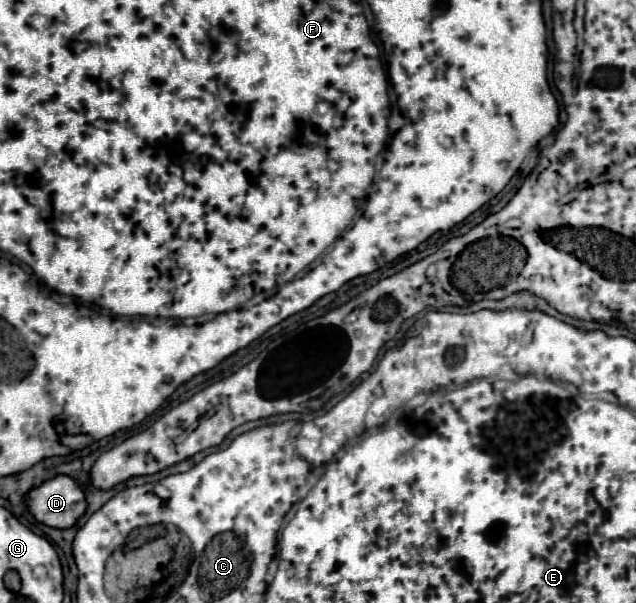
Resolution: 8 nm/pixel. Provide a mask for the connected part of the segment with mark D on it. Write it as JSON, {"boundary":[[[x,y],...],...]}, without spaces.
{"boundary":[[[58,475],[28,495],[30,513],[44,525],[70,529],[86,513],[88,501],[72,477]]]}

